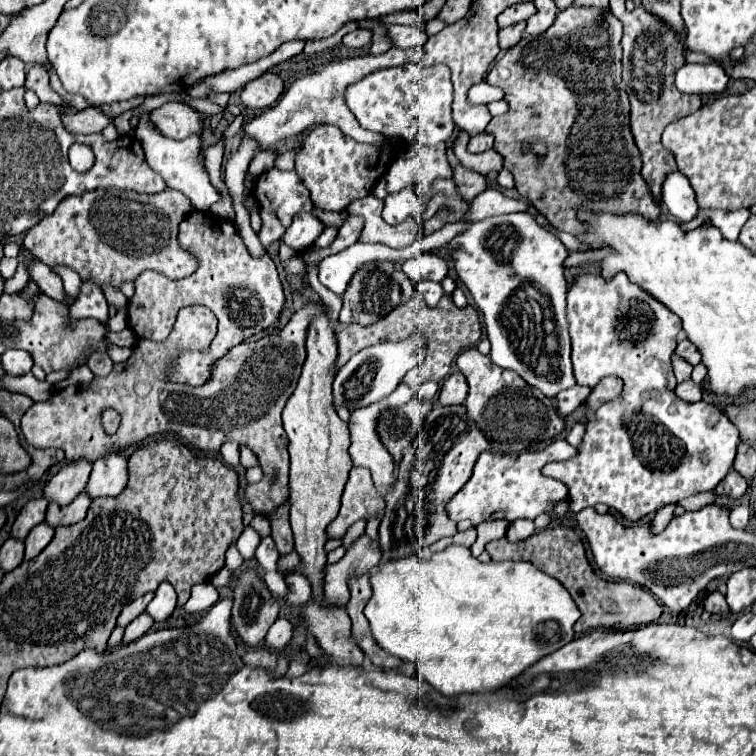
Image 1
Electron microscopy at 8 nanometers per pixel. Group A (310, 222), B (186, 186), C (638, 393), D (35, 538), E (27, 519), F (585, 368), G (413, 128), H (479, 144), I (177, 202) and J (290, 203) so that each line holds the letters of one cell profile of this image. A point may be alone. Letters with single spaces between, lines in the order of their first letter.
A
B
C F
D
E
G
H
I
J

